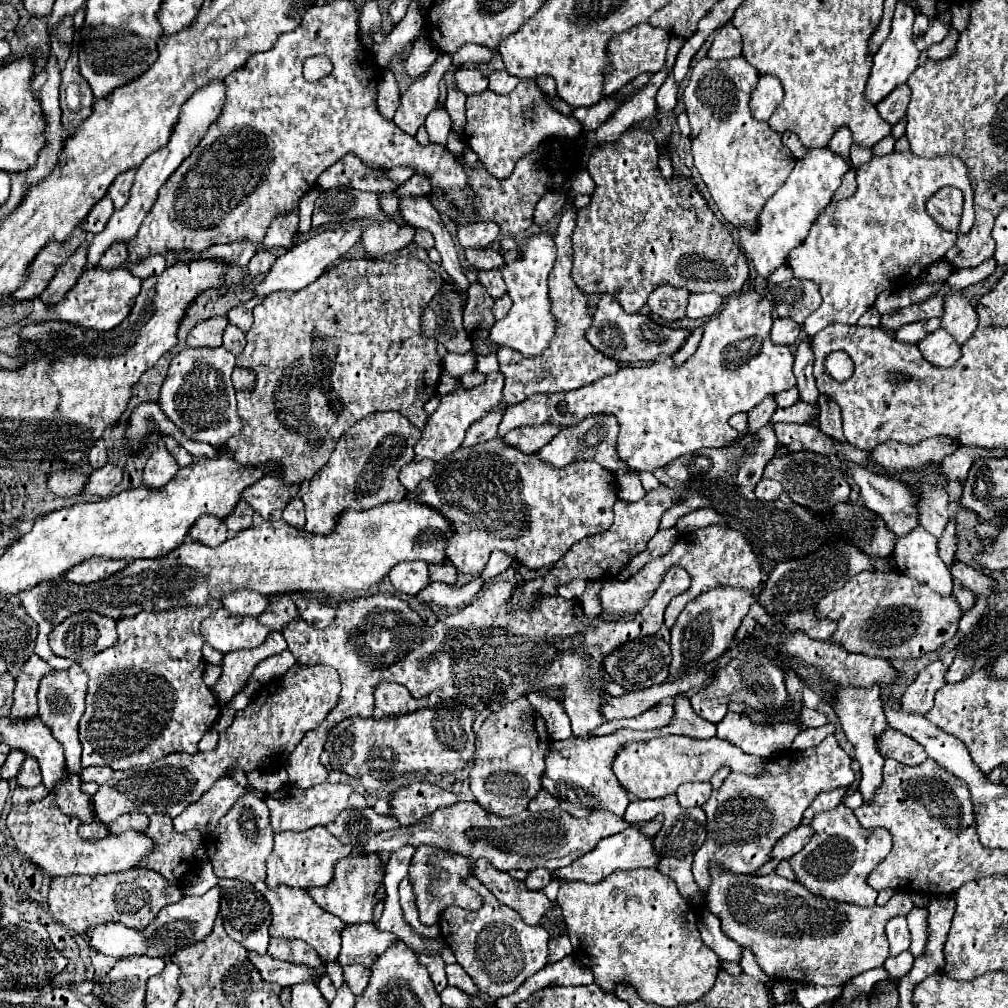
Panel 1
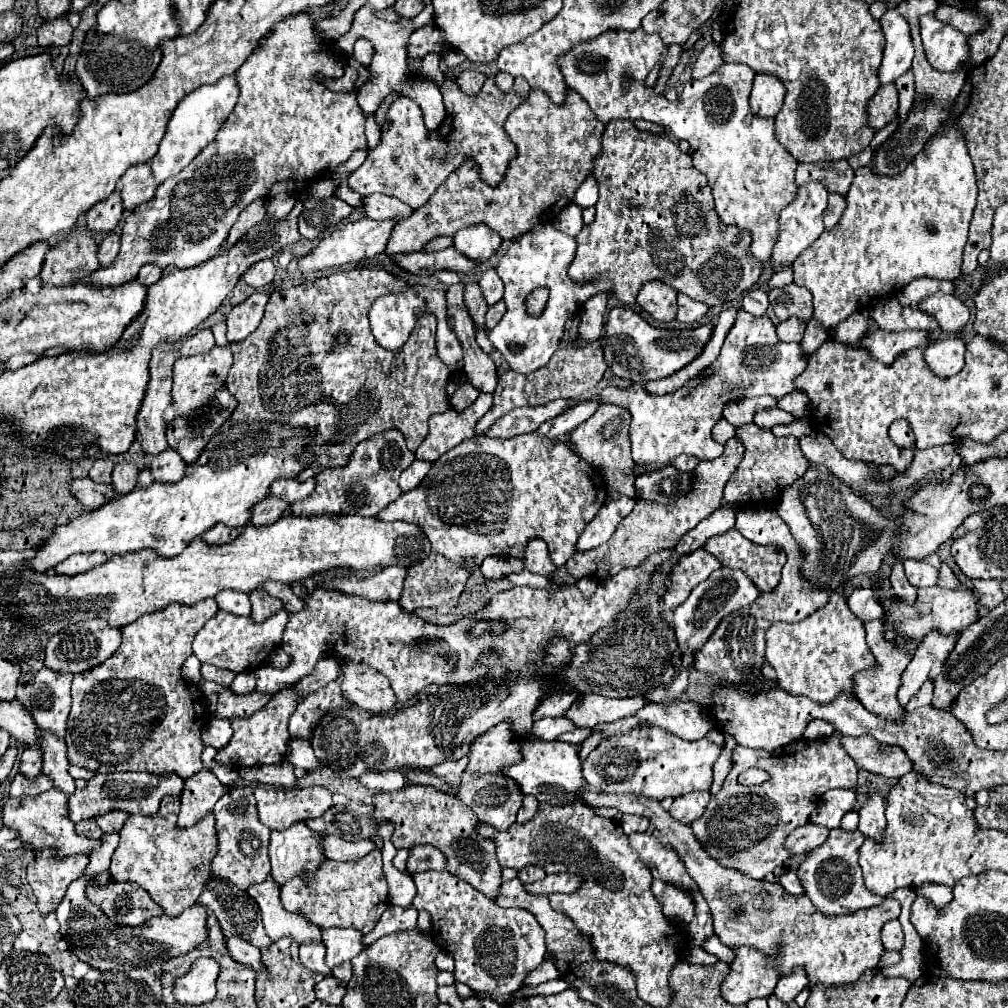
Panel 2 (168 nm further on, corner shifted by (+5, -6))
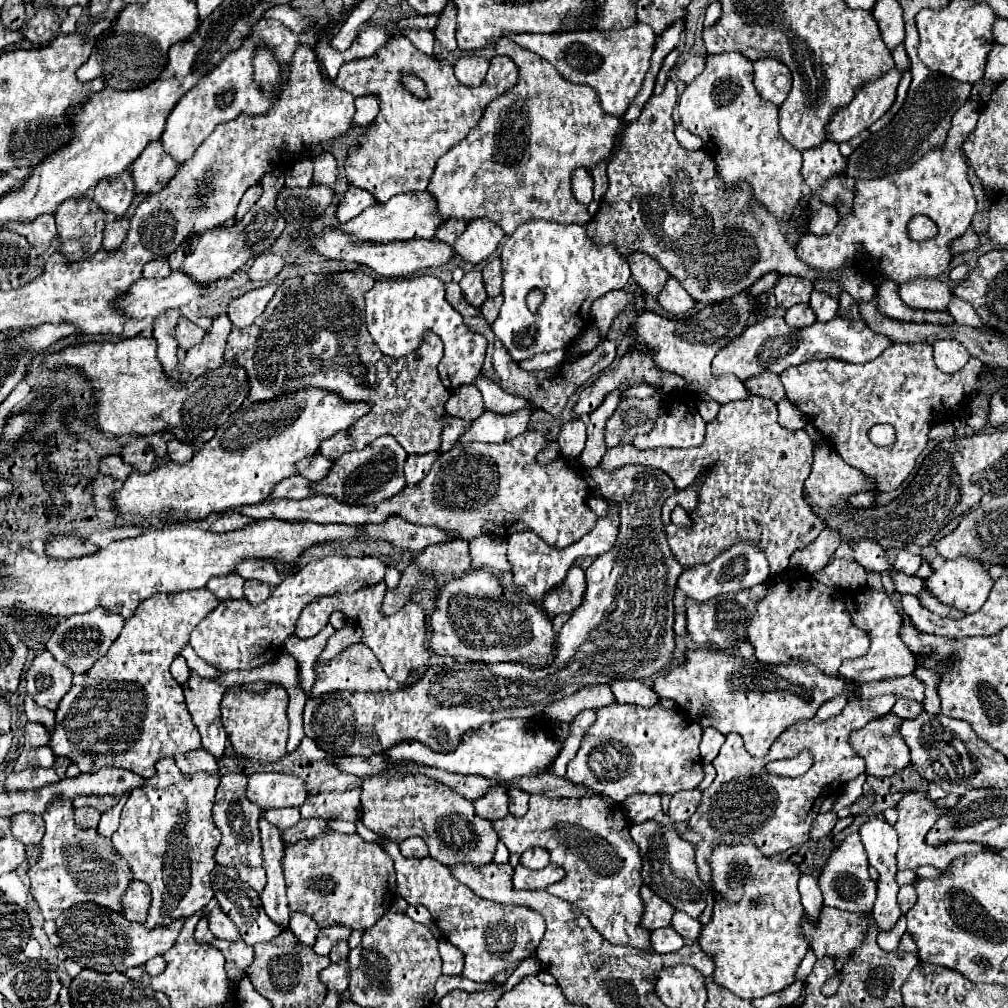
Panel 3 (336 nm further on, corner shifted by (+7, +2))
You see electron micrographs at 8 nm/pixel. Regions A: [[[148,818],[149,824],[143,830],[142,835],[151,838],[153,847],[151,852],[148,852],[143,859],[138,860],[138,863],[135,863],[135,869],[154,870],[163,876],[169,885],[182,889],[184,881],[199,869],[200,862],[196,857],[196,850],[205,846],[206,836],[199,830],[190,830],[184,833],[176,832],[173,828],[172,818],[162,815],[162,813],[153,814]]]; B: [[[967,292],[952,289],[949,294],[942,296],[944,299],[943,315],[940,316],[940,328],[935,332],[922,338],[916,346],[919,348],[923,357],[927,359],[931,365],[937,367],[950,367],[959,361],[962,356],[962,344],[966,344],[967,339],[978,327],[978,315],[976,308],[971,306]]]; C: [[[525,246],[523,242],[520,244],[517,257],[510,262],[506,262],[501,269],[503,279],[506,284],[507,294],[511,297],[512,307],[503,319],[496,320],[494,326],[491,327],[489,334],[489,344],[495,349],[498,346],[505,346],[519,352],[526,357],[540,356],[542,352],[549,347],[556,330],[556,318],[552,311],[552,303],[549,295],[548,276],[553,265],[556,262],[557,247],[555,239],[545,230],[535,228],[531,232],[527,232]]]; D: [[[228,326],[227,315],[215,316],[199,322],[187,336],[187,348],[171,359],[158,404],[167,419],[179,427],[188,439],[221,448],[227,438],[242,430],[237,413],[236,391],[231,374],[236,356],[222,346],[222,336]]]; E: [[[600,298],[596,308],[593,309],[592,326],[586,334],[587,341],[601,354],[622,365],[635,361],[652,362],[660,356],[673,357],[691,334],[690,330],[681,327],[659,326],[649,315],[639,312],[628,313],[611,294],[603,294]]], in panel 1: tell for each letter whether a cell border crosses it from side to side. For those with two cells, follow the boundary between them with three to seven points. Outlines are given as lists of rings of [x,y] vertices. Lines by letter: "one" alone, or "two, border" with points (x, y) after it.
A: one
B: two, border (940, 327), (951, 336), (961, 345)
C: one
D: two, border (221, 346), (204, 346), (188, 347)
E: one

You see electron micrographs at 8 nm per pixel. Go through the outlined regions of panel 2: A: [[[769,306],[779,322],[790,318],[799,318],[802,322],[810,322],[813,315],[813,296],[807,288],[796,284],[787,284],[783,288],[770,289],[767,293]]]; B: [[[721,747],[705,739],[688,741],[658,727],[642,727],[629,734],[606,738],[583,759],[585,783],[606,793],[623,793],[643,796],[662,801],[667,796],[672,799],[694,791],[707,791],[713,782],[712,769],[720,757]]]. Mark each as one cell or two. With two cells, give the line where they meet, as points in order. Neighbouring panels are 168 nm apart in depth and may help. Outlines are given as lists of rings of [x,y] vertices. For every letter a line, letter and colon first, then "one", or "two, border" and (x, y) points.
A: one
B: one

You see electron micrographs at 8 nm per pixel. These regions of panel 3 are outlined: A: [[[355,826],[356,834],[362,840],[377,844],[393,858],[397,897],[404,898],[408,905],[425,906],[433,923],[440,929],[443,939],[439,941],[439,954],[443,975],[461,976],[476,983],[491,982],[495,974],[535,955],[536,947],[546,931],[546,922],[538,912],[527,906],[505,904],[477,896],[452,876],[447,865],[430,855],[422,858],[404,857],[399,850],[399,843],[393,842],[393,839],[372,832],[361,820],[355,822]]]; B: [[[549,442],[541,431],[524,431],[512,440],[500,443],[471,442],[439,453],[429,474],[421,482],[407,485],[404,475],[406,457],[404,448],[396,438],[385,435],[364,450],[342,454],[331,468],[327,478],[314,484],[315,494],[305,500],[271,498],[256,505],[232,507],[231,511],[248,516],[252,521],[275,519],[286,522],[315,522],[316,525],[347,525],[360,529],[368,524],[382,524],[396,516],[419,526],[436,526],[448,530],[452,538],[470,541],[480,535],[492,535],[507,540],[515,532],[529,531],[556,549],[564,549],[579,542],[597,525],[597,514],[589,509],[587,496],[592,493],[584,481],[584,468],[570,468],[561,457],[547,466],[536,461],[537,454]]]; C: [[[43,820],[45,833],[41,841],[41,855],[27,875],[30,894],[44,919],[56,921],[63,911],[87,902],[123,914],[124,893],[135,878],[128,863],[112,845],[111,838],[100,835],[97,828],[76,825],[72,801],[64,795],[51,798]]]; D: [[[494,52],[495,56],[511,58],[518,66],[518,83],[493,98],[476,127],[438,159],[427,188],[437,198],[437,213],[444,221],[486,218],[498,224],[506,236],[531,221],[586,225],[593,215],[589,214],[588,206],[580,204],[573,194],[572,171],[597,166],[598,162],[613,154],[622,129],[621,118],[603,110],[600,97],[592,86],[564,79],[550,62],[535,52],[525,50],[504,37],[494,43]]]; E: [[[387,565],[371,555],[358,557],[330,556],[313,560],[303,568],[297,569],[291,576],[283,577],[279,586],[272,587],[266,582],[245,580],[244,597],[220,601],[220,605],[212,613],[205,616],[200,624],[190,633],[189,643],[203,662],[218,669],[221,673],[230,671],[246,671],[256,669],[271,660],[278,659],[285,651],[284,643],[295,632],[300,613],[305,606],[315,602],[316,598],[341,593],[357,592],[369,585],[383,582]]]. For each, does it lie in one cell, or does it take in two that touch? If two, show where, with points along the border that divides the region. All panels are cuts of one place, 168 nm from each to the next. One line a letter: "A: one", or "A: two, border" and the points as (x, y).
A: two, border (442, 939), (451, 942), (463, 955), (462, 976)
B: two, border (406, 484), (394, 496), (372, 504), (353, 504), (330, 494), (323, 492), (315, 493)
C: one
D: one
E: two, border (273, 587), (269, 596), (260, 603), (251, 603), (242, 597)

